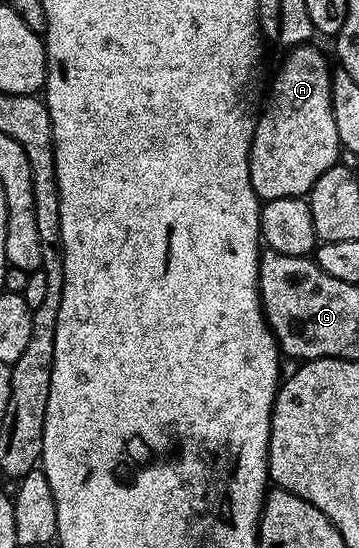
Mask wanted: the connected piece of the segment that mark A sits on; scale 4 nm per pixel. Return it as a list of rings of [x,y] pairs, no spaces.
[[[306,43],[287,53],[284,65],[272,80],[272,97],[267,97],[256,122],[248,165],[250,182],[261,201],[307,197],[314,182],[342,156],[332,109],[333,69],[328,68],[327,58],[312,47]]]

